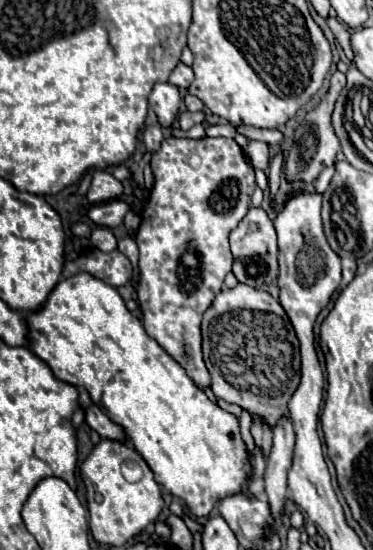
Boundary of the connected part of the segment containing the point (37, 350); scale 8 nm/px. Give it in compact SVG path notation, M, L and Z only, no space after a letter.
M76 274L64 282L60 282L52 294L48 296L46 304L42 306L42 310L34 312L28 316L28 326L30 326L30 340L32 340L32 350L36 356L40 356L54 372L54 376L62 382L68 382L68 384L78 384L78 386L84 386L86 390L98 390L100 384L104 384L104 392L102 392L102 398L98 402L98 406L102 408L102 412L114 422L118 424L122 430L124 430L124 436L128 440L128 444L134 446L134 450L146 460L146 464L150 466L150 470L154 472L154 478L158 484L162 484L172 496L180 498L186 508L194 514L194 516L210 516L212 508L226 496L234 496L234 494L242 494L248 490L248 478L252 476L252 462L250 462L250 452L246 448L246 442L242 440L242 434L240 434L240 424L238 424L238 418L226 410L222 410L218 404L214 404L200 386L196 386L196 382L186 374L186 370L152 338L148 338L148 334L144 332L144 326L142 322L124 306L124 300L120 298L118 290L112 288L112 286L104 286L104 282L96 282L96 278L88 278L88 274Z

